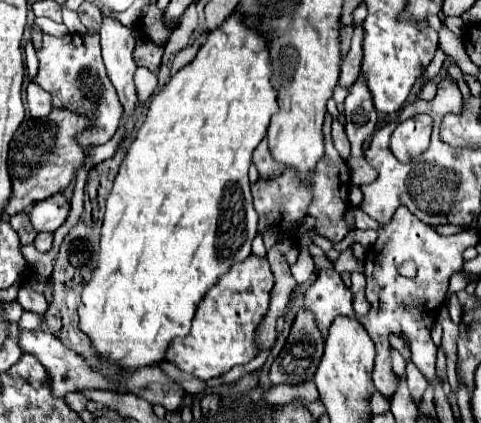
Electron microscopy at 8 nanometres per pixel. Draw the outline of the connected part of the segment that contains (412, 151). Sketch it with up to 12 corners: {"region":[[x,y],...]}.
{"region":[[428,115],[406,119],[392,133],[392,153],[402,163],[426,151]]}

